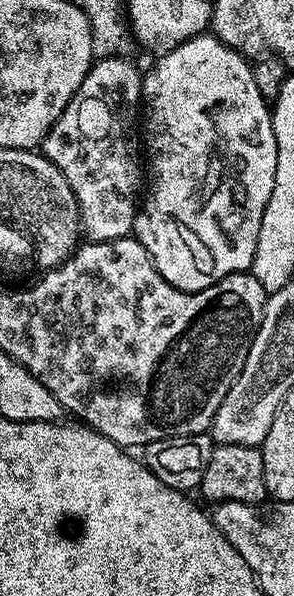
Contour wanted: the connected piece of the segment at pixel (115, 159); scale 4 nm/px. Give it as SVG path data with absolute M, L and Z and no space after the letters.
M123 55L106 56L97 59L93 63L91 70L86 74L86 78L82 78L82 86L78 86L74 98L70 98L66 110L62 110L58 122L54 122L54 126L46 134L42 145L42 155L50 162L54 162L54 166L58 166L58 170L62 170L66 182L70 182L70 190L74 190L74 198L80 207L80 226L83 235L92 242L97 240L121 240L122 237L129 235L132 232L132 223L136 221L138 197L141 195L140 160L142 164L142 136L138 131L138 109L142 104L142 72L141 69L136 69L134 65L127 64L124 59Z

